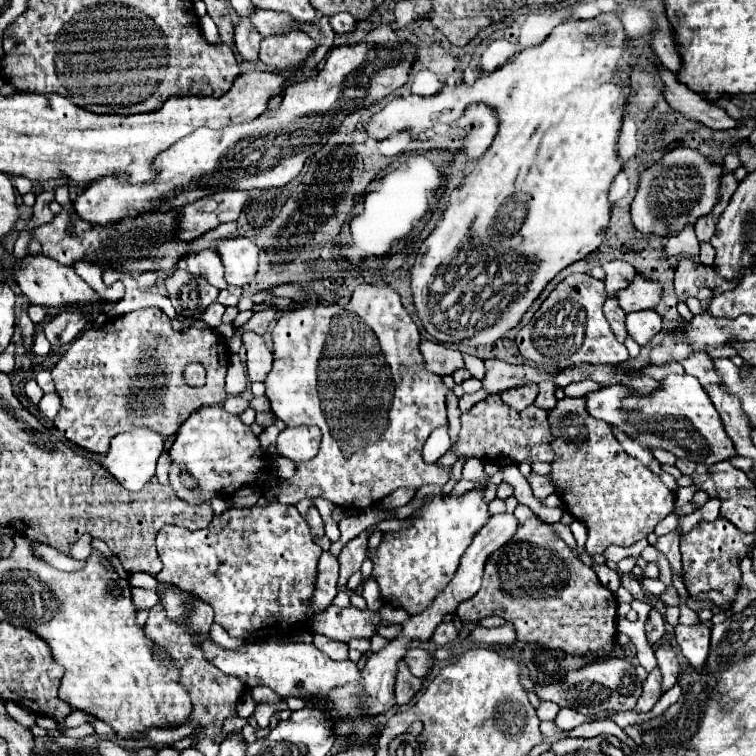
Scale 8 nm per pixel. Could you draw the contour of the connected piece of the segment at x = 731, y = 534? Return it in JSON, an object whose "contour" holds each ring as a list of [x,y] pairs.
{"contour":[[[718,517],[712,523],[698,523],[690,533],[682,535],[680,551],[682,551],[682,569],[684,581],[690,597],[694,599],[710,599],[718,607],[728,609],[732,605],[736,587],[740,585],[740,561],[746,557],[748,547],[752,545],[754,535],[742,533],[728,519]]]}

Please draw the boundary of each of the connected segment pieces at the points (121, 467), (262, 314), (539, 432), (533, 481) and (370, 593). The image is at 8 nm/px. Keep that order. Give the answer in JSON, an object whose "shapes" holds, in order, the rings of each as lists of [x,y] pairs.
{"shapes":[[[[132,427],[130,431],[118,433],[112,439],[110,451],[106,453],[106,457],[102,459],[102,465],[128,489],[128,491],[140,491],[152,477],[156,471],[156,461],[160,457],[160,453],[164,451],[164,437],[160,433],[156,433],[150,427]]],[[[270,305],[270,307],[264,309],[264,311],[256,311],[256,313],[252,315],[252,319],[242,327],[242,331],[254,331],[254,333],[262,335],[262,333],[266,331],[268,323],[270,323],[278,313],[280,313],[280,311],[278,311],[276,305]]],[[[488,395],[484,401],[476,403],[470,411],[462,413],[460,421],[460,435],[454,441],[452,449],[458,459],[482,459],[490,463],[504,463],[510,461],[514,465],[522,461],[552,461],[554,455],[550,451],[550,427],[548,427],[548,411],[536,407],[534,403],[528,405],[524,411],[516,411],[502,403],[498,395]]],[[[530,473],[530,477],[528,477],[528,483],[530,483],[530,487],[532,487],[532,493],[534,493],[534,497],[536,499],[544,499],[544,497],[548,497],[550,493],[554,493],[554,487],[550,485],[550,481],[546,479],[546,477],[540,477],[540,475],[534,475],[534,473]]],[[[368,577],[366,581],[364,581],[364,591],[362,591],[362,597],[366,599],[366,603],[368,603],[368,609],[370,611],[375,612],[380,609],[383,605],[383,599],[381,597],[380,591],[378,591],[378,585],[376,585],[376,581],[372,579],[372,577]]]]}

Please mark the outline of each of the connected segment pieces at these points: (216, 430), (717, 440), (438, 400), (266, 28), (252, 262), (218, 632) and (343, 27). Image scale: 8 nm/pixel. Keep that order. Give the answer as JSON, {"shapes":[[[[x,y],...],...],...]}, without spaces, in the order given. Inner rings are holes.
{"shapes":[[[[222,405],[214,407],[202,407],[194,411],[178,429],[176,441],[170,447],[172,467],[170,467],[170,485],[178,493],[180,499],[188,499],[192,503],[210,503],[214,495],[228,497],[240,487],[254,486],[256,481],[263,484],[270,470],[267,463],[271,463],[271,457],[260,451],[258,439],[250,431],[248,425],[242,423],[240,417],[224,411]],[[182,469],[188,471],[192,479],[196,479],[196,489],[189,490],[184,486]]],[[[686,373],[664,377],[662,387],[648,395],[634,393],[622,383],[602,387],[600,391],[588,393],[586,409],[592,417],[624,431],[634,443],[644,447],[660,445],[662,449],[674,453],[678,459],[712,465],[736,455],[730,437],[724,433],[720,415],[716,413],[704,387],[696,377]]],[[[360,283],[350,301],[346,305],[306,305],[302,309],[296,311],[288,311],[286,315],[282,315],[276,323],[276,327],[272,329],[272,341],[274,341],[274,367],[268,375],[268,379],[264,381],[266,385],[266,397],[270,399],[272,405],[272,413],[282,419],[286,423],[286,427],[298,427],[298,425],[316,425],[322,431],[322,443],[320,443],[320,453],[310,459],[310,461],[300,462],[296,465],[296,477],[292,479],[280,479],[280,495],[278,501],[284,505],[294,505],[304,497],[324,497],[328,501],[332,501],[334,505],[340,507],[356,507],[356,509],[364,509],[370,505],[376,505],[378,501],[382,501],[384,497],[388,497],[390,493],[394,493],[400,487],[406,489],[420,489],[422,485],[444,485],[448,481],[448,471],[446,467],[438,467],[438,465],[428,465],[422,461],[422,445],[428,439],[428,435],[440,427],[446,425],[446,385],[442,383],[440,377],[436,377],[434,373],[428,373],[426,365],[424,365],[424,357],[418,349],[420,345],[420,331],[416,327],[416,323],[412,321],[412,317],[408,315],[408,311],[402,305],[400,295],[396,293],[396,289],[388,283]]],[[[252,9],[252,13],[248,15],[250,23],[254,25],[254,29],[260,33],[260,35],[274,35],[274,33],[280,33],[280,29],[286,29],[286,27],[294,27],[294,29],[302,29],[306,31],[310,37],[316,37],[316,29],[310,25],[310,23],[304,23],[304,25],[298,25],[292,21],[290,15],[286,13],[274,13],[274,11],[264,11],[264,9]]],[[[248,237],[222,239],[216,251],[222,257],[228,285],[244,287],[254,279],[258,269],[258,247]]],[[[214,623],[214,625],[210,627],[210,637],[212,637],[212,641],[214,641],[216,645],[220,645],[222,649],[228,649],[228,651],[240,649],[240,647],[246,643],[246,641],[240,641],[240,639],[230,637],[218,623]]],[[[334,13],[328,19],[330,19],[330,25],[336,33],[346,33],[356,27],[356,19],[350,13]]]]}

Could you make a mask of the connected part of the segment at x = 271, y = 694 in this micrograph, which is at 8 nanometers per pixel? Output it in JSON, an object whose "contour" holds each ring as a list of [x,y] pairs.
{"contour":[[[257,686],[251,689],[252,697],[256,703],[278,704],[282,698],[272,689],[263,686]]]}

